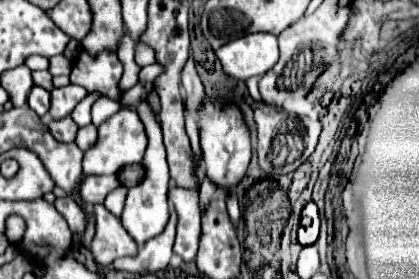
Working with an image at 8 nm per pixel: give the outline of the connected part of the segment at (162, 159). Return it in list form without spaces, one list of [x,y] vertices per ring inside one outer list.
[[[142,106],[142,114],[140,114],[144,126],[146,126],[146,134],[148,134],[148,148],[142,160],[142,166],[146,170],[144,180],[128,190],[128,198],[126,198],[126,206],[122,212],[122,224],[126,226],[128,234],[138,242],[138,246],[142,246],[144,242],[148,242],[150,238],[158,236],[166,222],[168,222],[168,188],[170,188],[170,174],[168,174],[168,162],[166,162],[166,150],[162,144],[162,130],[160,124],[154,122],[154,118],[150,118],[150,110],[146,110],[146,106]]]

